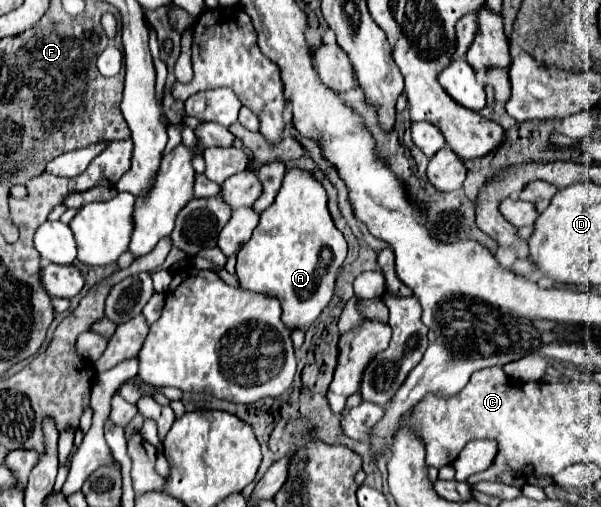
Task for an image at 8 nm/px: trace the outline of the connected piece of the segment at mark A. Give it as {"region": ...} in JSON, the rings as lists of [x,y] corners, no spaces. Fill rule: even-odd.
{"region":[[[290,168],[274,204],[260,214],[258,228],[236,254],[236,276],[242,288],[278,298],[288,328],[310,326],[332,298],[346,250],[346,240],[328,212],[324,186],[308,170]]]}

